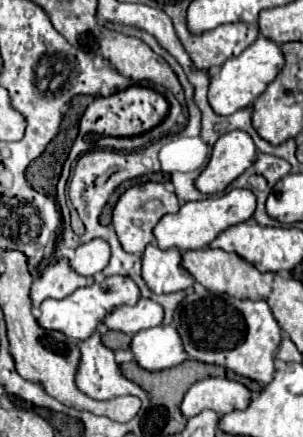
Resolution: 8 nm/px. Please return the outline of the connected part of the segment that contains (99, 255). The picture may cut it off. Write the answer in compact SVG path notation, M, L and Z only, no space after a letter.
M90 240L88 244L80 244L70 260L70 266L82 276L94 276L96 272L104 270L110 260L110 248L106 240Z

